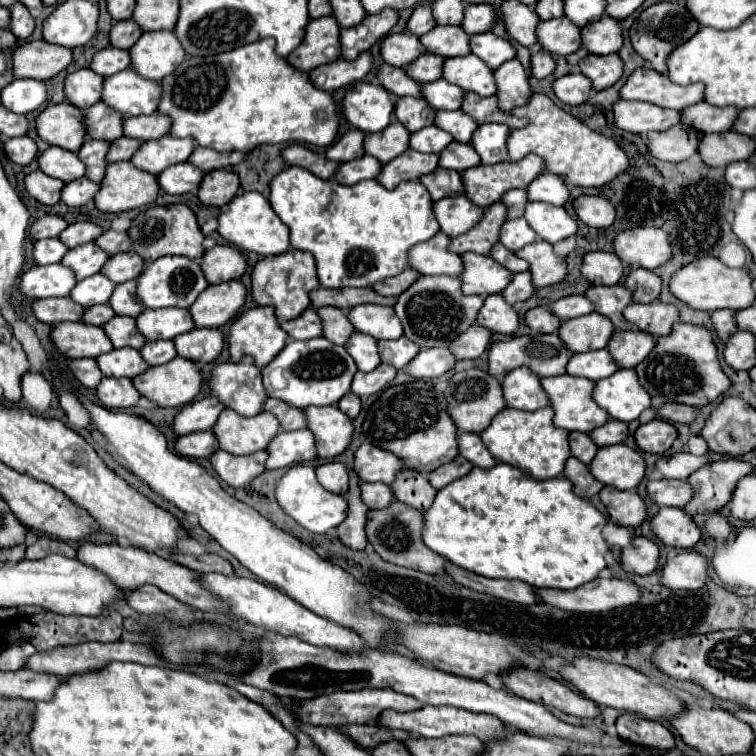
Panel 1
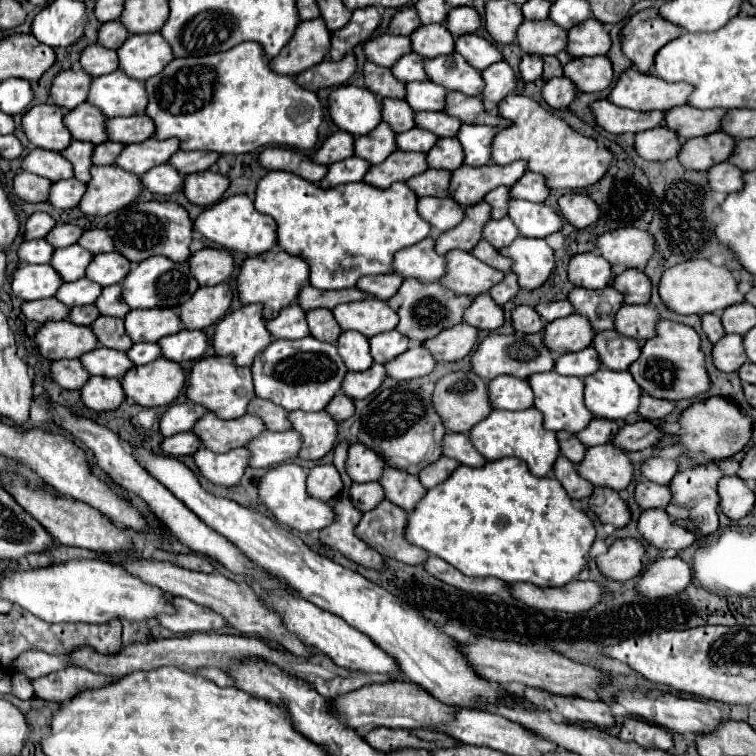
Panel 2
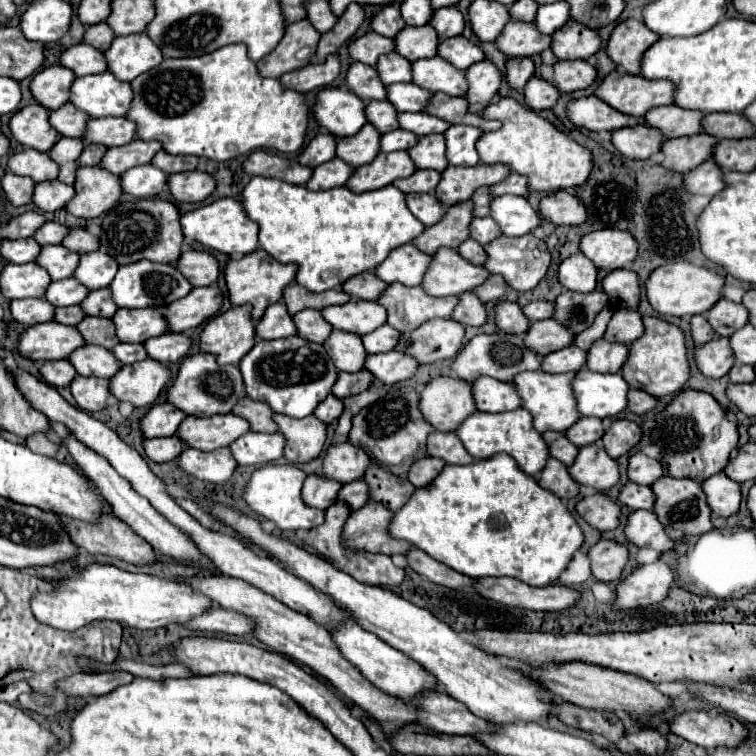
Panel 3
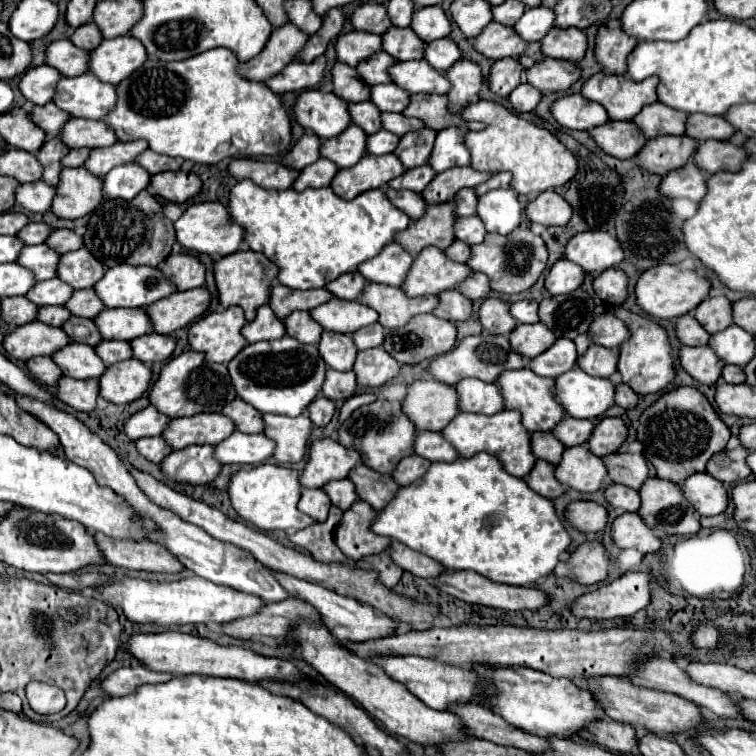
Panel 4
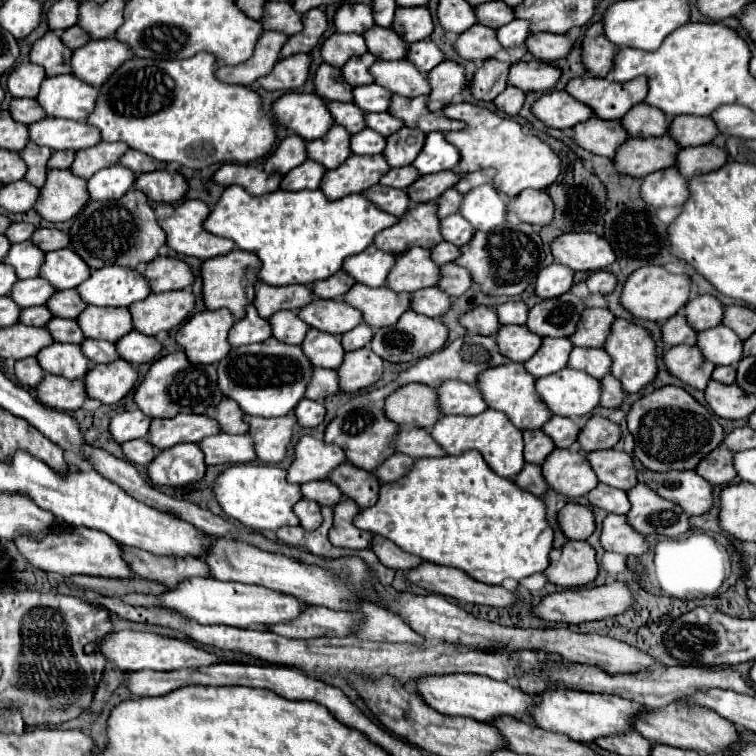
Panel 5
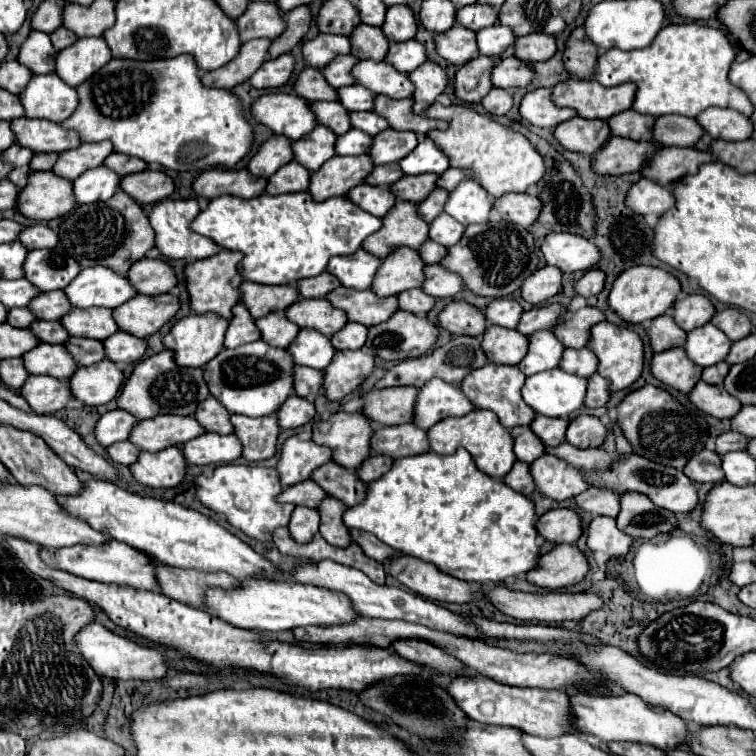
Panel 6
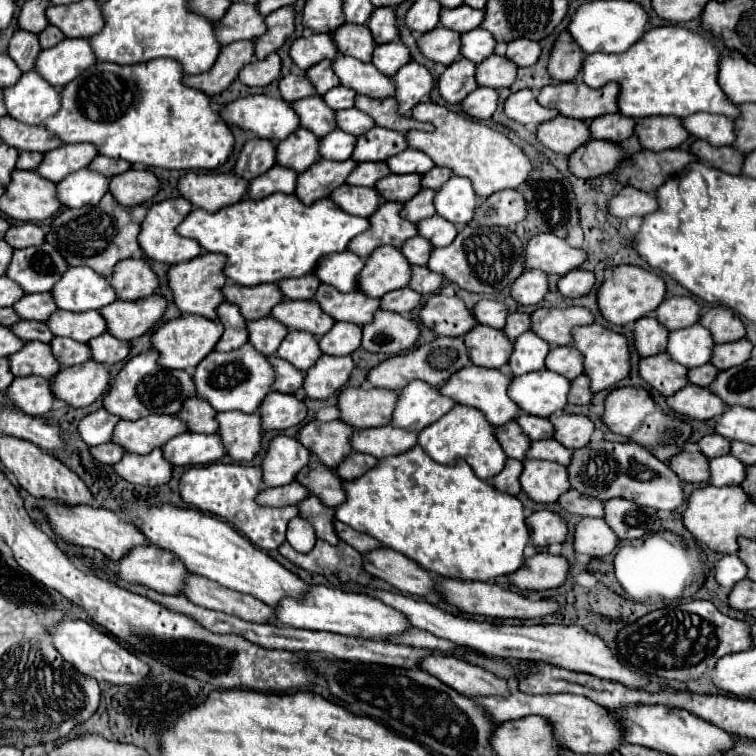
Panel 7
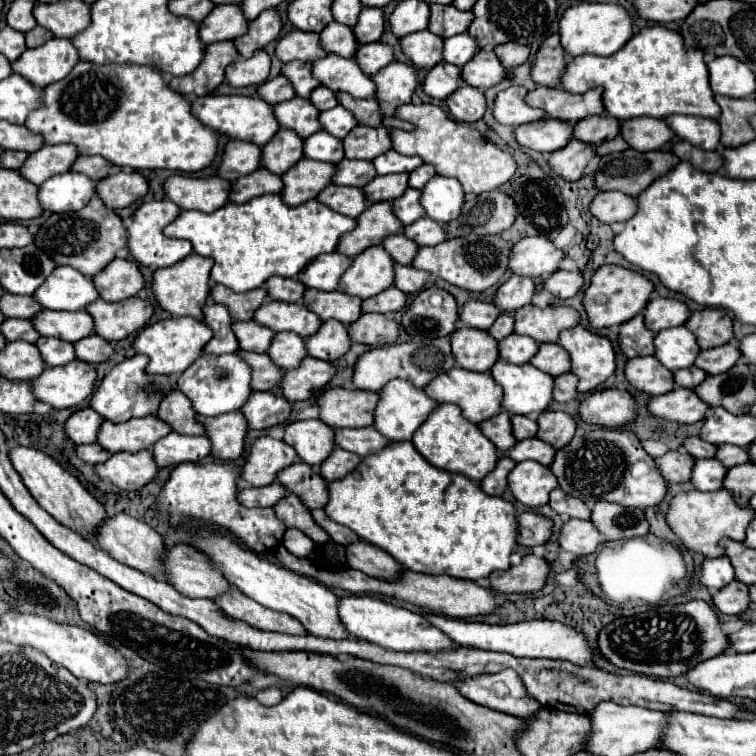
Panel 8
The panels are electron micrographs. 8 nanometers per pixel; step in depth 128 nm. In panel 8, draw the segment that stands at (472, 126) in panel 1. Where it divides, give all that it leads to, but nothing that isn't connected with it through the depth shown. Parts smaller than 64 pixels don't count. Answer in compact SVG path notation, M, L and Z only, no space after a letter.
M340 106L326 110L326 112L320 112L318 122L328 134L332 134L336 138L344 138L356 126L356 122L352 120L352 114Z

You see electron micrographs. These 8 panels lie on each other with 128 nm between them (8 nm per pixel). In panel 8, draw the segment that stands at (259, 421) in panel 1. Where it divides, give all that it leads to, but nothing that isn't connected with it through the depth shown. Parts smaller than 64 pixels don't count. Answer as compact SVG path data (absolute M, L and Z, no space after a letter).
M146 416L146 418L132 418L120 424L104 422L98 430L96 442L110 454L116 454L120 450L138 452L150 448L156 440L164 438L170 432L172 428L164 424L160 418Z

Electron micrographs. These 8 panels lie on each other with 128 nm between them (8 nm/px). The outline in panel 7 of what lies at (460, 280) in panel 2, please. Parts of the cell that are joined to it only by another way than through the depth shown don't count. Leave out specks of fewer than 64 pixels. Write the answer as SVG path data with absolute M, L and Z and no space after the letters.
M394 246L376 248L358 272L358 290L370 298L380 298L390 290L408 286L410 264Z

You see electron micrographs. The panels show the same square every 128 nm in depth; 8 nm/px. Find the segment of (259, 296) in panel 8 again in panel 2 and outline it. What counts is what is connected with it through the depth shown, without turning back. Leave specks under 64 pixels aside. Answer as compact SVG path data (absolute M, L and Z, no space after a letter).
M306 284L300 294L298 294L298 306L302 310L312 310L312 308L328 308L332 310L334 306L342 304L342 302L356 302L356 300L364 300L370 298L368 294L356 290L356 288L346 288L346 290L328 290L328 292L320 292L316 288L312 288L310 284Z

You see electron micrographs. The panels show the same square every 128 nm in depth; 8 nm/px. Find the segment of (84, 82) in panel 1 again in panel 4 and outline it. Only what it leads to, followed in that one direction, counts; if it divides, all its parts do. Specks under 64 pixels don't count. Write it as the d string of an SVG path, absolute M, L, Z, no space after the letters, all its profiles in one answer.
M46 64L34 66L22 74L18 82L18 90L32 104L48 104L52 100L56 80L60 78L62 76L52 66L46 66Z

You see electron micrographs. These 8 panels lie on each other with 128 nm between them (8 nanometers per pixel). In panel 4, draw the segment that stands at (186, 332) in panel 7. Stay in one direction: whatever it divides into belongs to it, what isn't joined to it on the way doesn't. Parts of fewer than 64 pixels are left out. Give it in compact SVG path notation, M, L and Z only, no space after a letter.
M240 306L206 314L190 326L188 344L192 350L202 352L206 362L228 364L228 360L246 346L246 340L240 334L244 324L246 318Z

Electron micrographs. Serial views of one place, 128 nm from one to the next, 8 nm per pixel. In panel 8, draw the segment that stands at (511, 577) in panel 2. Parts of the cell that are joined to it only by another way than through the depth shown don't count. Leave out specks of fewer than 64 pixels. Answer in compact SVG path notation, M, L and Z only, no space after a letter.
M392 442L392 444L384 446L380 452L366 456L358 464L358 468L354 468L348 476L344 476L344 478L340 478L336 482L330 482L328 484L328 504L324 506L324 512L334 522L344 524L350 530L354 530L364 542L368 542L368 544L372 544L372 546L388 552L402 568L408 568L412 572L422 572L422 574L448 574L452 578L462 578L462 580L486 578L494 570L506 570L506 568L510 568L510 554L512 554L512 546L516 544L516 516L514 516L512 502L508 502L504 498L496 498L496 496L484 494L476 482L472 482L470 478L466 478L462 474L450 474L450 472L442 472L440 468L434 468L432 464L428 464L418 454L418 450L414 448L412 442Z

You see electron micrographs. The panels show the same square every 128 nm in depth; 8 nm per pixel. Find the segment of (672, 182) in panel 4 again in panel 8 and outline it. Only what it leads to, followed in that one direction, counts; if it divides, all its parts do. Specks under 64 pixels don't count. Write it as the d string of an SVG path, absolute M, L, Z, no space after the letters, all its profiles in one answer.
M598 192L588 210L602 224L626 222L636 214L636 200L632 196L624 196L622 192Z

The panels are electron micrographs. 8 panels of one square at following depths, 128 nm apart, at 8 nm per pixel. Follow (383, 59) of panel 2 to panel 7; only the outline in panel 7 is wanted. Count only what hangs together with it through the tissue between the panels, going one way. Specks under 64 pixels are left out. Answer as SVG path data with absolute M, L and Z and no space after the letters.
M310 34L310 36L302 36L296 38L290 46L290 58L294 60L294 64L300 70L310 68L312 64L328 58L332 60L334 56L338 56L336 46L332 44L330 36L320 36L320 34Z

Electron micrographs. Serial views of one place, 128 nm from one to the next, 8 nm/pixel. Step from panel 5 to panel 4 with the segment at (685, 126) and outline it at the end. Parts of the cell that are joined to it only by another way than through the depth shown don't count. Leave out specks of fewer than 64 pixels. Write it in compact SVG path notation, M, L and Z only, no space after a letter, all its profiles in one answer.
M690 114L686 120L686 136L704 142L704 140L728 140L734 134L734 128L722 116L704 116Z

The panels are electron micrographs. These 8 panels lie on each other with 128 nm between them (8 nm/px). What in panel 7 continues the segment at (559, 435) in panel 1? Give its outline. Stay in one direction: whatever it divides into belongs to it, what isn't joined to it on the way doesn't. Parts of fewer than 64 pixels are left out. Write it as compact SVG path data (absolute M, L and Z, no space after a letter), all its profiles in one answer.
M456 404L440 420L418 432L418 446L422 446L424 452L428 452L428 456L440 464L456 464L458 460L466 460L474 474L482 480L490 480L502 472L506 462L506 456L494 436L494 428L486 422L484 414L462 404Z

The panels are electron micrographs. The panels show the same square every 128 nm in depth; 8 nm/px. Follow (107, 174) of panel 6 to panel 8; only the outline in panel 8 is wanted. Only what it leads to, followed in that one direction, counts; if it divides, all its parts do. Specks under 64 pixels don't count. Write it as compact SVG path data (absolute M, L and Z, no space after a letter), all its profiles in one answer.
M64 172L48 178L38 188L38 202L42 210L50 212L74 212L84 208L96 194L96 184L84 174Z

